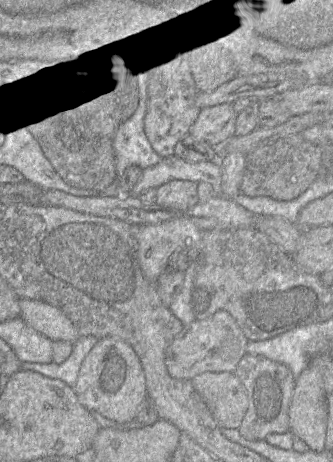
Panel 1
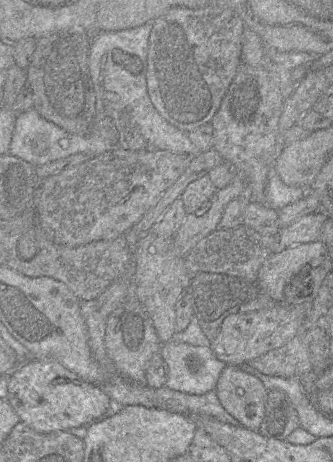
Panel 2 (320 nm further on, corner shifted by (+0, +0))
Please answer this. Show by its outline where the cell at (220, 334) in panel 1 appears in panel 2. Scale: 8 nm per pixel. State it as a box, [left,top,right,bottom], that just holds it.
[210,303,304,366]

